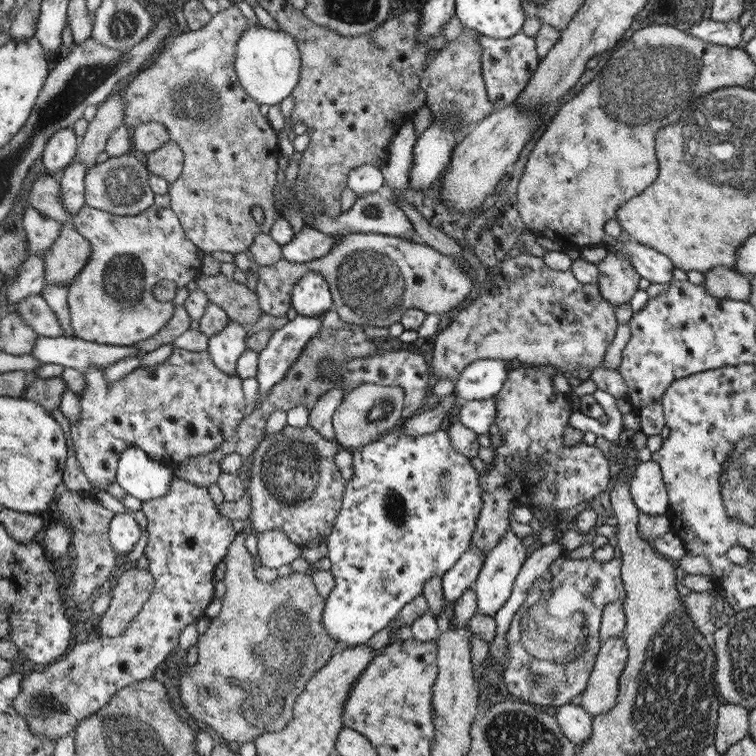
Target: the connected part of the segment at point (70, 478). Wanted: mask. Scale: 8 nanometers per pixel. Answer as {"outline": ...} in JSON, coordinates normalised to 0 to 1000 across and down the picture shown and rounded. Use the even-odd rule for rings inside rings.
{"outline":[[[70,545],[73,558],[78,558],[78,563],[83,566],[83,577],[86,577],[86,587],[89,587],[89,608],[86,608],[86,627],[83,627],[83,638],[89,643],[89,648],[94,651],[118,651],[120,643],[115,638],[115,632],[110,630],[104,611],[99,606],[99,593],[97,593],[97,582],[94,582],[94,558],[78,545]]]}

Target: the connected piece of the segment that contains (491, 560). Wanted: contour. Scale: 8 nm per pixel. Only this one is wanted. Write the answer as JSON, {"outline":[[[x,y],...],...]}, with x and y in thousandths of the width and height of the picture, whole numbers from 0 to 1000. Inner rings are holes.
{"outline":[[[671,698],[668,709],[660,714],[660,720],[644,730],[644,741],[639,746],[639,754],[636,754],[636,759],[626,775],[626,783],[631,788],[631,812],[642,812],[647,817],[655,817],[655,812],[665,804],[665,799],[671,799],[676,780],[679,780],[681,762],[687,759],[689,749],[697,741],[694,728],[697,725],[689,720],[689,714],[676,704],[676,698]]]}

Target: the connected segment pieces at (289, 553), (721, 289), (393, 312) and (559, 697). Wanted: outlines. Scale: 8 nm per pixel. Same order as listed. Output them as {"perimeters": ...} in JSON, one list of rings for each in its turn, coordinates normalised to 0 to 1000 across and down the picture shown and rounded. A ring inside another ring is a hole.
{"perimeters":[[[[345,704],[340,706],[340,738],[343,746],[366,754],[385,746],[398,735],[398,725],[377,704]]],[[[940,354],[933,362],[930,378],[938,389],[956,394],[956,397],[980,397],[988,399],[993,392],[993,373],[988,365],[980,365],[972,357],[962,354]]],[[[459,310],[427,341],[401,349],[382,344],[369,344],[358,352],[343,349],[337,386],[348,415],[364,421],[377,418],[385,407],[388,376],[409,357],[422,357],[433,365],[440,392],[438,410],[448,415],[448,423],[478,434],[515,434],[544,407],[583,418],[586,413],[599,410],[620,389],[628,373],[626,365],[610,360],[610,352],[594,339],[575,333],[565,323],[509,310]]],[[[742,735],[724,757],[724,765],[702,772],[689,804],[679,812],[684,836],[671,857],[684,862],[684,876],[673,870],[668,884],[673,918],[710,937],[747,934],[758,921],[771,918],[795,857],[795,815],[806,799],[824,802],[829,794],[821,738],[790,743],[787,738],[750,741]]]]}

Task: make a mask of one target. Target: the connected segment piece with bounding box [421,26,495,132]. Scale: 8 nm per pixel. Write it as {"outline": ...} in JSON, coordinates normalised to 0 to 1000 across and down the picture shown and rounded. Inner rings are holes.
{"outline":[[[612,34],[612,40],[607,42],[607,48],[602,53],[591,56],[583,66],[578,66],[573,79],[557,98],[557,114],[565,122],[562,135],[567,138],[573,153],[586,153],[597,146],[607,146],[610,167],[615,167],[612,175],[618,175],[620,169],[634,164],[642,153],[647,153],[655,146],[644,130],[644,114],[639,106],[639,82],[636,79],[639,79],[639,63],[634,58],[634,45],[628,40]]]}

